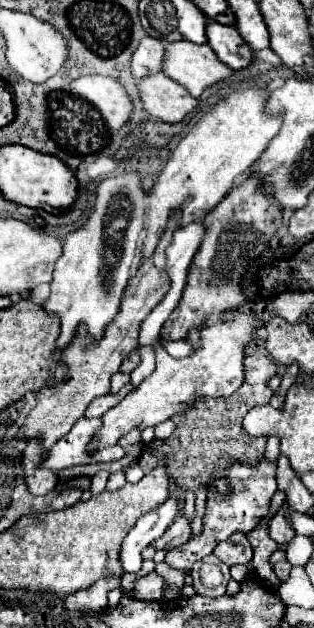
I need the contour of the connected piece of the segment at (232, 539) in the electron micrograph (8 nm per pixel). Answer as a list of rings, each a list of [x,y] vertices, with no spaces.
[[[237,532],[235,536],[229,536],[229,540],[217,544],[217,548],[213,550],[213,554],[225,562],[227,566],[235,566],[235,564],[249,564],[253,558],[253,548],[247,540],[247,534]]]

